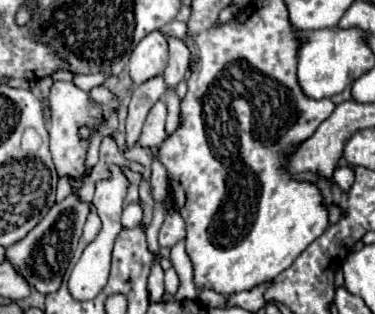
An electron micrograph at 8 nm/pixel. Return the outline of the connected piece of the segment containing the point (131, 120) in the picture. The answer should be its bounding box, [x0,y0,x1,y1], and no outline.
[126,76,166,150]

